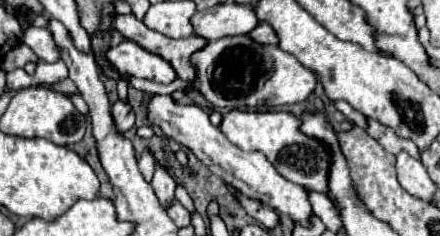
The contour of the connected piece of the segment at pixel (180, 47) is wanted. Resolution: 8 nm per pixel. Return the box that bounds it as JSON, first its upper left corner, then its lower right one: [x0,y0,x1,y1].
[132,28,206,82]

